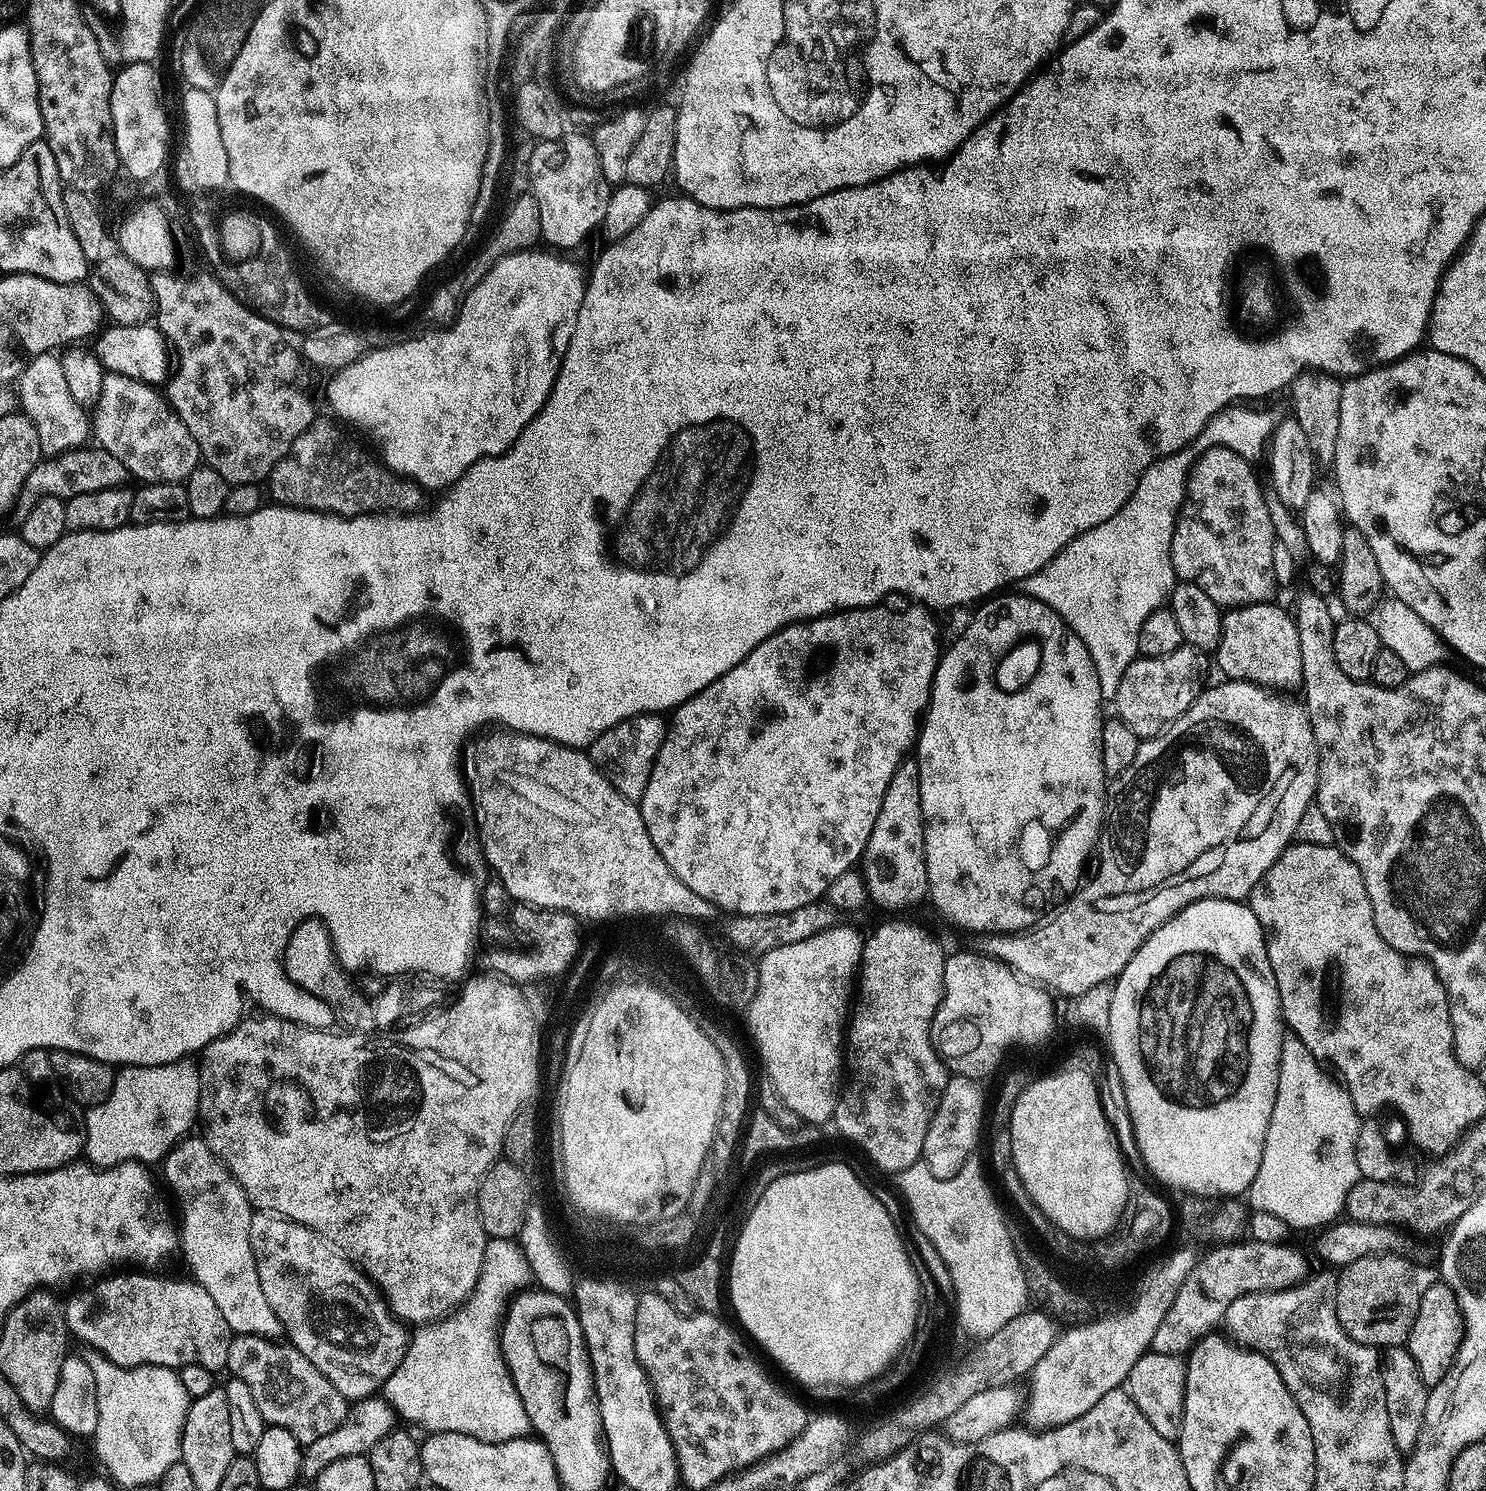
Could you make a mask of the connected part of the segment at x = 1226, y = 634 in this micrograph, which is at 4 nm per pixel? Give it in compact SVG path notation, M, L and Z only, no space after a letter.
M1276 602L1246 604L1223 613L1222 638L1214 659L1229 681L1242 680L1259 684L1269 690L1299 689L1302 678L1302 646L1298 646L1295 619L1288 616Z

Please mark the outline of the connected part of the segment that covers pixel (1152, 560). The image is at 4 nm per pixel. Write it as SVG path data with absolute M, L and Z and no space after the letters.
M1229 406L1223 408L1218 415L1210 418L1208 425L1192 439L1182 450L1161 460L1155 460L1142 474L1138 486L1130 494L1130 498L1118 510L1118 514L1110 514L1106 522L1098 522L1085 532L1079 532L1070 543L1054 557L1049 564L1042 566L1034 574L1022 581L1022 592L1032 596L1038 602L1050 606L1066 622L1078 638L1090 650L1090 658L1094 658L1094 666L1098 670L1098 682L1104 695L1104 700L1115 701L1118 682L1122 682L1122 674L1126 674L1126 666L1130 666L1140 656L1138 650L1138 634L1142 630L1142 622L1154 614L1154 610L1165 607L1166 601L1176 587L1176 571L1172 565L1172 539L1176 529L1176 521L1180 508L1186 499L1188 474L1199 453L1207 448L1226 447L1234 450L1244 460L1255 461L1255 456L1265 455L1266 445L1271 441L1276 430L1278 416L1272 412L1259 412L1256 408L1240 408L1244 406Z

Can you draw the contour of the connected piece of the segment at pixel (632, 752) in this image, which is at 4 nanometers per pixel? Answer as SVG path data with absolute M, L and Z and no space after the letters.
M641 712L638 716L631 716L606 730L594 743L588 745L586 751L588 757L594 762L594 766L610 783L623 794L625 798L633 802L639 802L642 794L646 794L646 782L650 782L650 774L654 770L654 762L658 758L658 750L662 750L666 720L663 715L654 712Z

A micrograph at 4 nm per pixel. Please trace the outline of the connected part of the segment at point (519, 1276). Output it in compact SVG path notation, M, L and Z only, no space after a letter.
M489 1239L484 1261L482 1262L480 1277L474 1286L471 1296L447 1318L441 1319L439 1322L425 1323L423 1326L417 1327L420 1329L418 1329L416 1333L414 1331L411 1333L408 1341L408 1349L404 1352L404 1357L398 1366L398 1370L394 1370L394 1374L390 1374L390 1378L384 1384L382 1395L384 1399L396 1409L396 1415L401 1421L409 1420L412 1424L425 1424L428 1430L432 1432L461 1432L462 1434L470 1434L474 1438L485 1440L491 1444L500 1444L504 1440L519 1440L529 1435L530 1425L528 1415L522 1406L522 1402L518 1398L518 1390L512 1381L511 1373L508 1372L508 1367L504 1361L504 1354L500 1351L500 1338L498 1333L502 1327L502 1321L506 1315L506 1305L509 1303L510 1297L517 1290L527 1289L532 1283L532 1271L526 1262L524 1252L521 1250L519 1243L517 1243L516 1240Z

